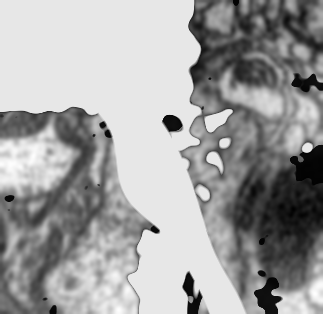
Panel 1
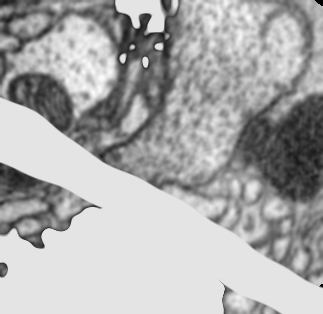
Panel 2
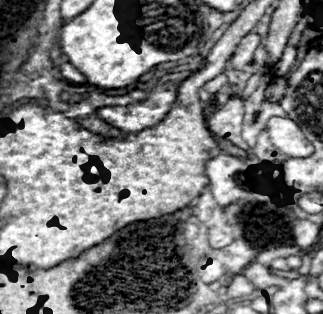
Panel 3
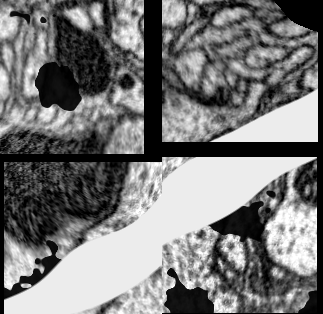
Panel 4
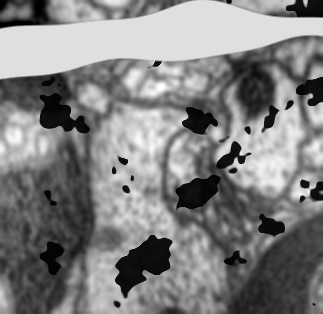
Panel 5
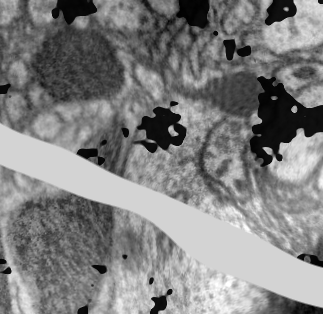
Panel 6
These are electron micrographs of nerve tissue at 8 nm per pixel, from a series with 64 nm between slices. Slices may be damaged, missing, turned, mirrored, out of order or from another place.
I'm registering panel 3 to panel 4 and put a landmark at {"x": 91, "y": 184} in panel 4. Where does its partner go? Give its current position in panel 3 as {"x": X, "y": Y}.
{"x": 155, "y": 235}

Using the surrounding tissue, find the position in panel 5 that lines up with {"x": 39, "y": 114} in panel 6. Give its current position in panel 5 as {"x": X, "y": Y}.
{"x": 8, "y": 121}

